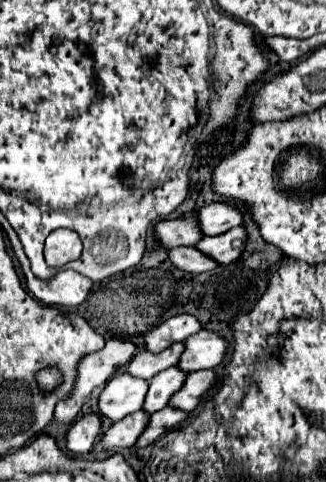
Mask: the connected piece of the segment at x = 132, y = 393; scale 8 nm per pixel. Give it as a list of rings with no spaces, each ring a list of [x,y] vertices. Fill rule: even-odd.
[[[117,373],[99,395],[99,415],[119,421],[141,409],[149,383],[129,373]]]

